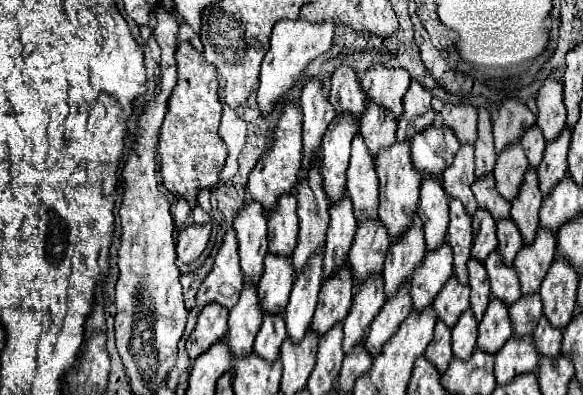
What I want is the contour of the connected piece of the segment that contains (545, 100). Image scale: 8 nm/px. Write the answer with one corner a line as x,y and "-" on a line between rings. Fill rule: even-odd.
552,72
544,80
536,96
538,104
536,124
542,128
546,140
554,140
554,136
558,136
566,126
566,106
562,102
564,100
562,94
564,94
564,84
560,80
560,72

